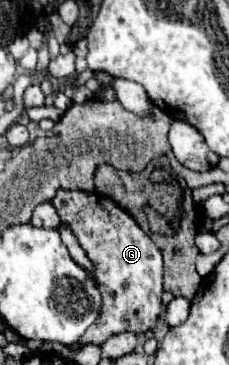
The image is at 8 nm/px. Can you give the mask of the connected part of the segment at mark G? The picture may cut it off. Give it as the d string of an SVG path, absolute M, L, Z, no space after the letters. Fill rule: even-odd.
M58 190L50 202L56 208L62 224L66 224L72 230L78 244L84 248L86 256L94 264L94 272L98 278L100 294L102 294L102 314L100 314L98 322L94 326L90 326L90 330L86 330L86 334L80 338L78 344L74 344L74 348L78 348L80 344L86 344L86 342L104 344L104 340L110 338L112 334L126 332L126 330L136 332L136 334L154 330L156 320L162 312L162 292L164 290L162 290L162 254L156 248L156 244L152 242L152 238L136 224L136 220L124 208L120 208L114 200L110 200L98 192Z

